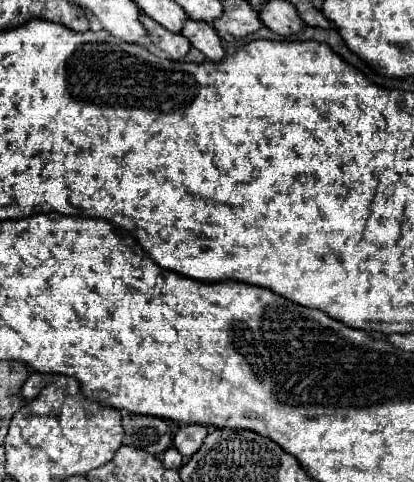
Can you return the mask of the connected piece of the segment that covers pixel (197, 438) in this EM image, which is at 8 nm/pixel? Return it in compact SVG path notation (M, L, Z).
M199 424L181 426L181 430L173 438L173 444L183 456L189 458L191 454L195 454L195 450L199 450L199 446L203 444L205 436L207 436L207 428L205 426L199 426Z

